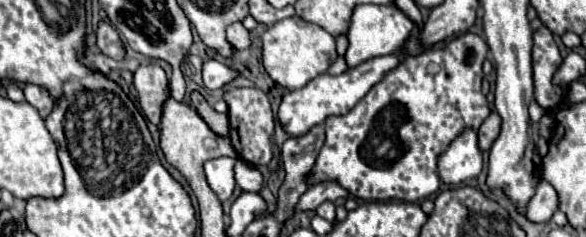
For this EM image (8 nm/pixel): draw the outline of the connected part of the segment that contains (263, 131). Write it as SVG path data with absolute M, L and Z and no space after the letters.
M236 87L224 93L224 101L228 105L230 117L230 141L238 157L254 167L268 165L272 159L270 137L274 135L274 113L266 93L258 87Z

